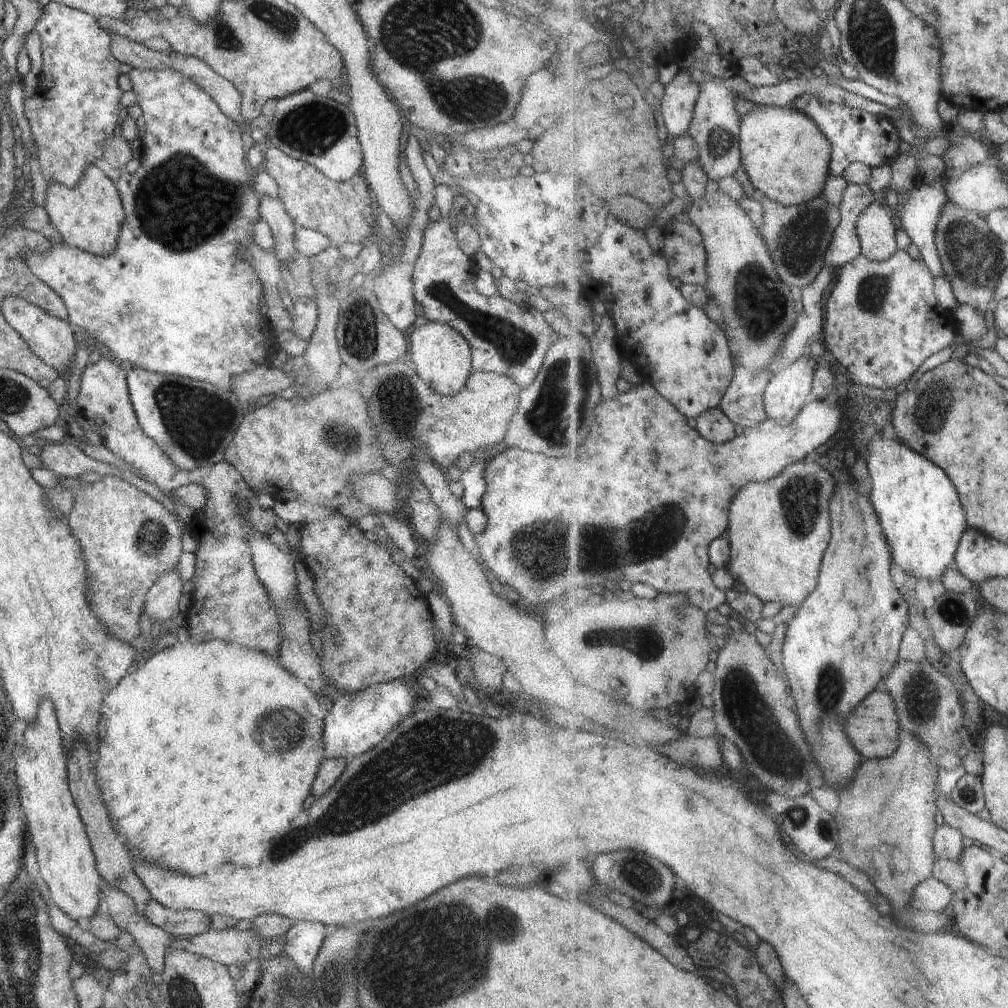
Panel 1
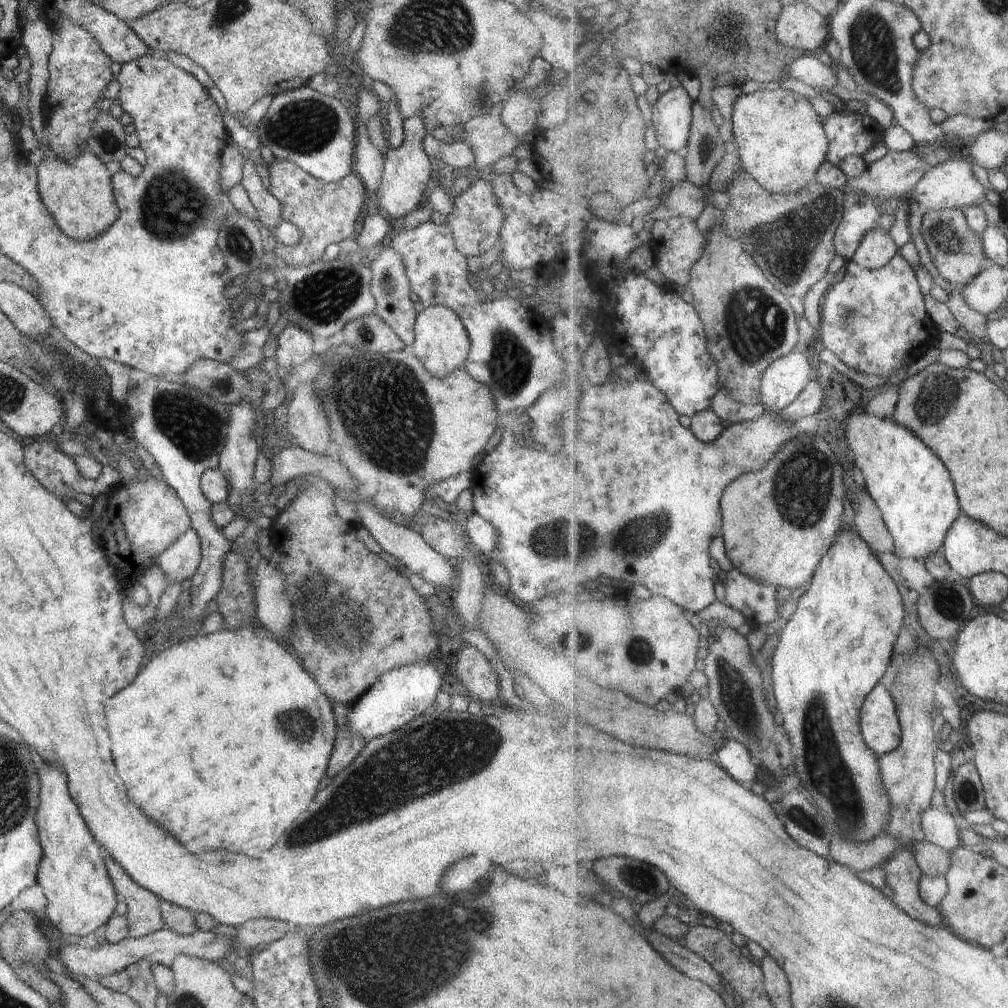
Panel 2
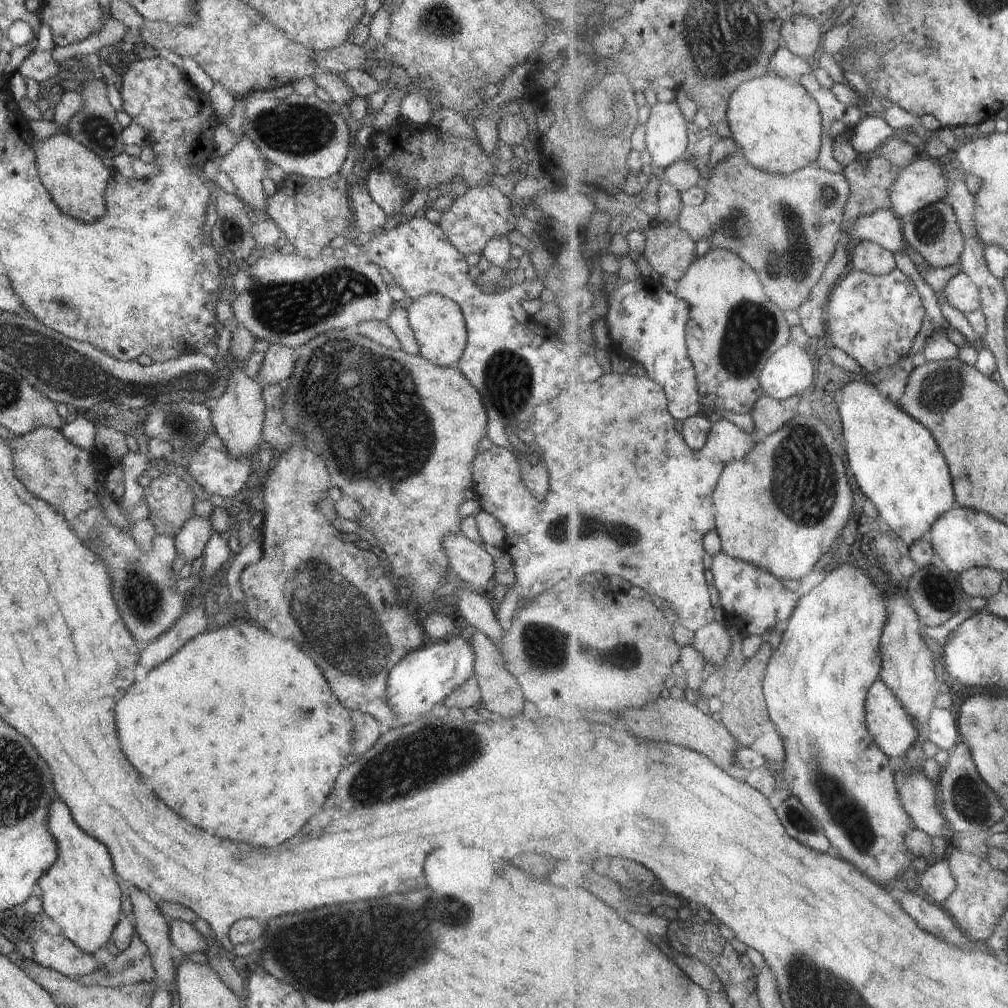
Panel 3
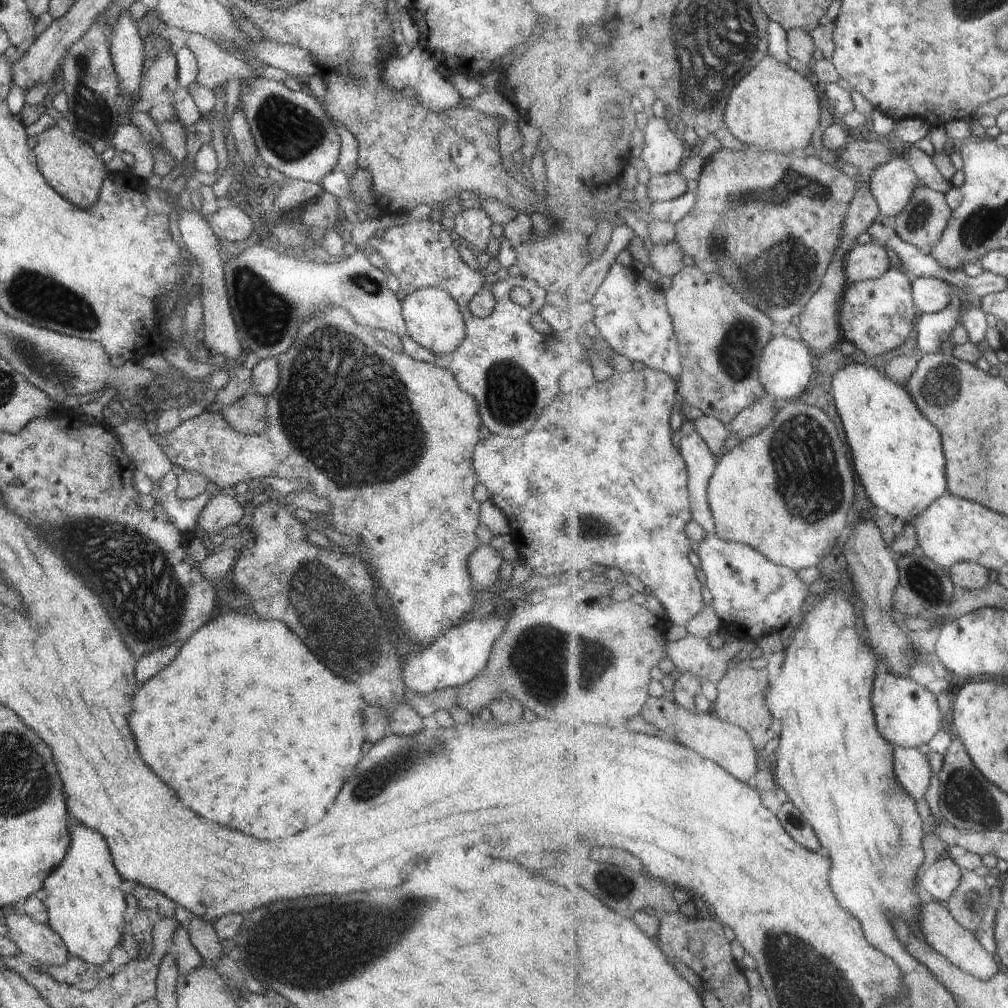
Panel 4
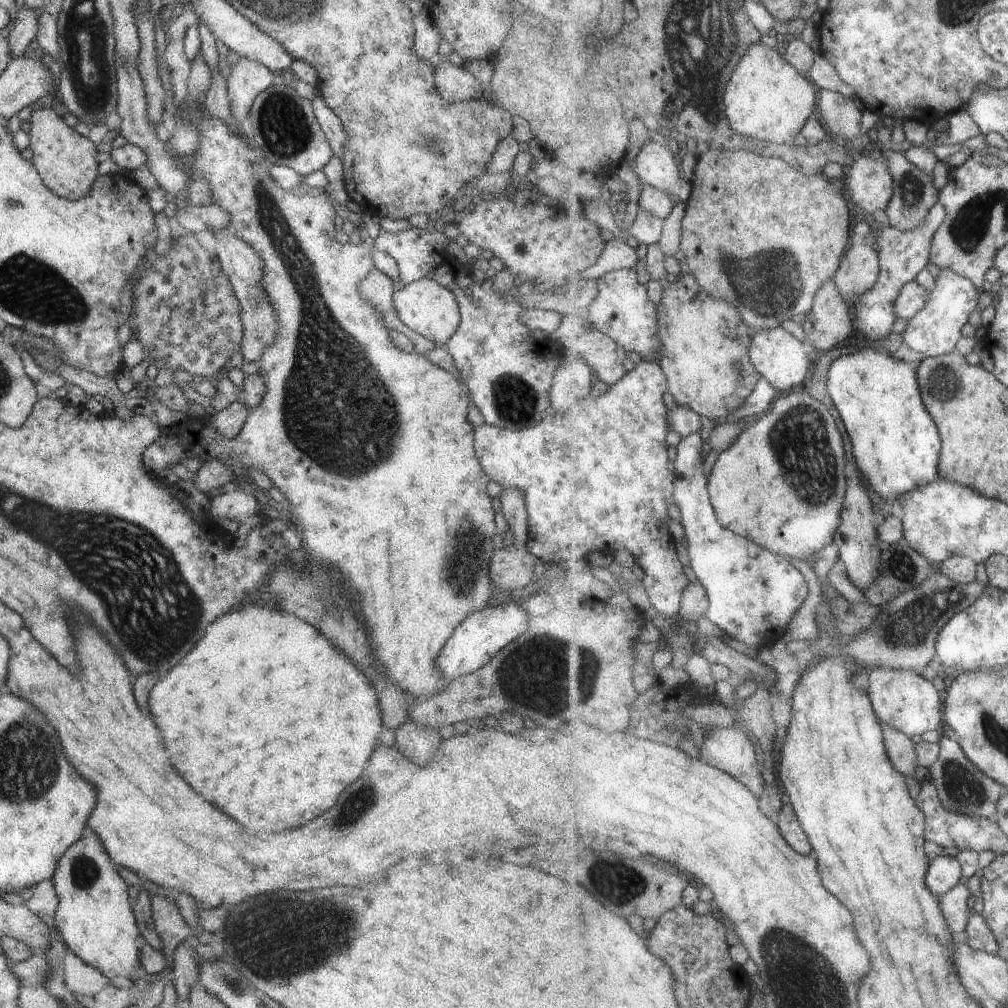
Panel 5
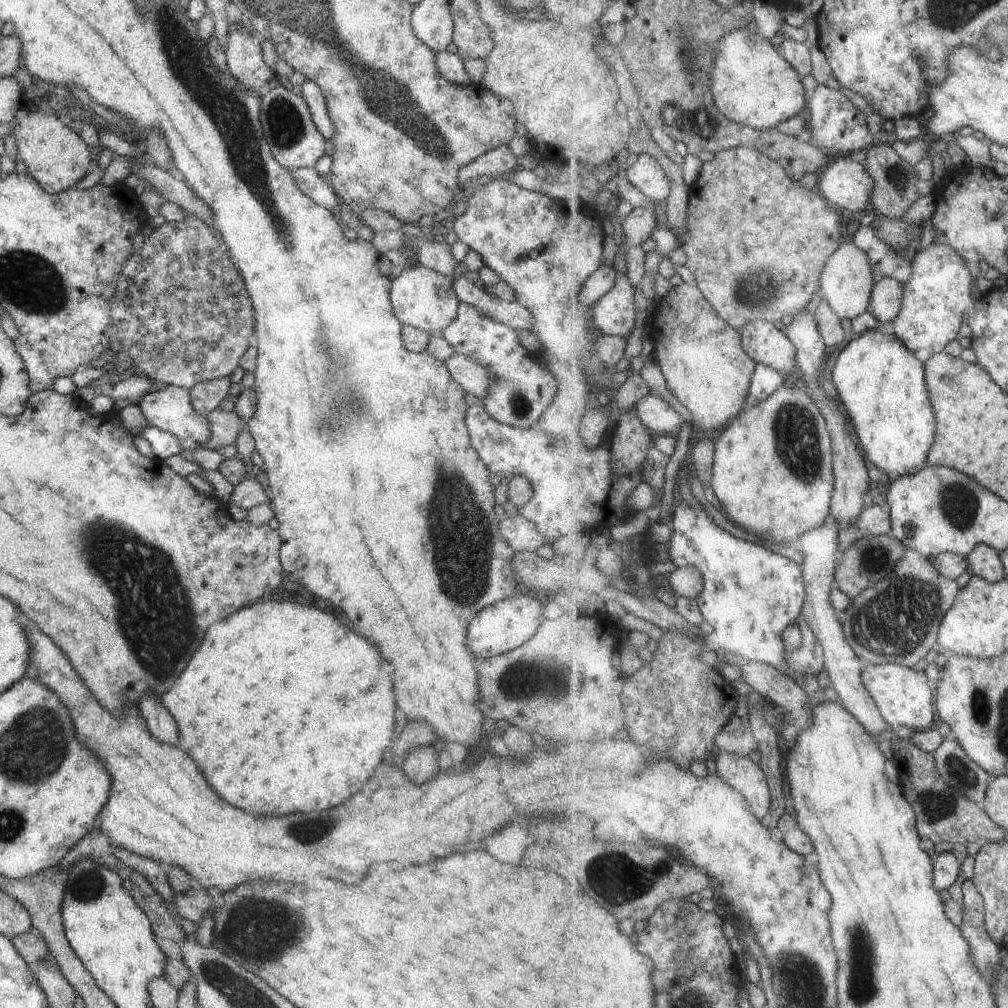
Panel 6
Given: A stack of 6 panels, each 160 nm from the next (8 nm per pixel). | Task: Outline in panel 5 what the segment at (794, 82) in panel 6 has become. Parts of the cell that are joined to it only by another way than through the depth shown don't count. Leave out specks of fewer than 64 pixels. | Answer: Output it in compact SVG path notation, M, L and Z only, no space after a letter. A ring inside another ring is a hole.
M764 43L752 46L732 77L726 110L731 125L743 135L777 144L792 143L816 115L819 90L809 75L801 73L785 56L782 49L774 50Z

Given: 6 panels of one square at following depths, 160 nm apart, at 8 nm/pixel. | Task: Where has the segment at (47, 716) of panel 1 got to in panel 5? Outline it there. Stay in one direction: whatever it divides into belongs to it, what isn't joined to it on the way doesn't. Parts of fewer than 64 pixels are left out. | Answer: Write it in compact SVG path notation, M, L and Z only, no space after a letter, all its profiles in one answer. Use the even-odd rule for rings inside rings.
M97 835L83 836L79 842L66 850L52 876L51 881L58 896L58 909L54 919L57 924L56 931L63 937L63 942L86 964L97 968L108 980L112 980L115 976L125 976L134 980L143 974L139 964L141 940L137 920L131 907L132 900L128 895L128 886L120 877L119 871L120 869L111 862L107 850Z

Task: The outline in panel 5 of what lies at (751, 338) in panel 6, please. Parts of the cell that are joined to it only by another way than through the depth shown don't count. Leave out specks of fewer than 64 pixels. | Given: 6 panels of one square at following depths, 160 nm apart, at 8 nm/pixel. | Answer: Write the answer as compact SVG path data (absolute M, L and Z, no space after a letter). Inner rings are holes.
M781 326L757 332L753 340L754 348L751 348L751 356L762 377L766 377L778 390L794 390L807 384L806 378L812 362L815 361L815 355L808 350L806 343L798 340L794 334ZM808 391L803 394L793 392L777 400L768 413L752 420L750 424L746 426L745 431L737 442L718 456L711 476L709 477L710 494L714 506L717 509L718 518L726 528L747 539L753 540L764 548L770 548L772 552L778 552L779 555L807 561L808 558L814 556L816 558L820 550L824 550L826 546L830 546L832 542L835 542L838 529L842 526L846 495L849 491L846 464L848 464L848 460L846 460L844 438L842 438L842 432L840 432L840 428L838 428L838 422L836 422L836 418L834 418L832 410L830 410L826 404L812 397Z

